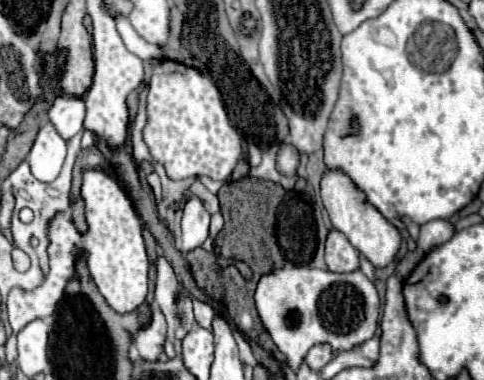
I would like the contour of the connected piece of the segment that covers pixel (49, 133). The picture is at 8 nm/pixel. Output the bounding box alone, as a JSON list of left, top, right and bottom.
[27,121,67,183]

